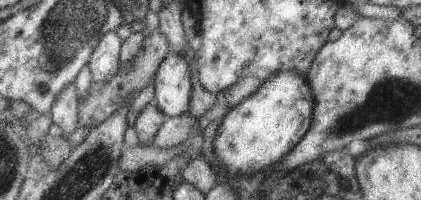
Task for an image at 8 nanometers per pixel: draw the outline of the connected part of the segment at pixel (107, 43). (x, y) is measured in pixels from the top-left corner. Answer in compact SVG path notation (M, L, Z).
M114 30L105 33L95 44L87 65L90 69L91 81L106 82L120 65L121 39Z

